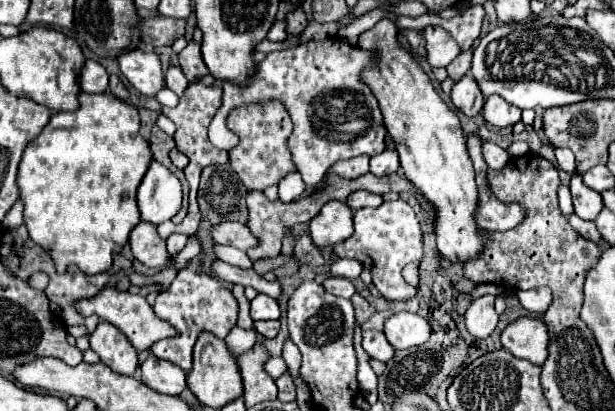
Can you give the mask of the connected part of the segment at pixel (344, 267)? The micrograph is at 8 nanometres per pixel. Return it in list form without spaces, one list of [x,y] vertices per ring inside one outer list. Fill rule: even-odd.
[[[339,259],[332,264],[328,273],[318,275],[315,281],[322,284],[322,282],[330,276],[355,278],[358,277],[362,271],[363,266],[359,261],[355,259]]]

